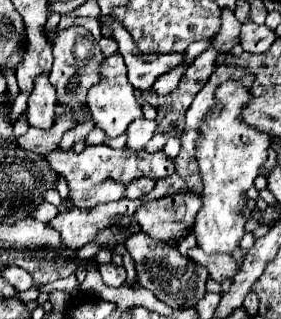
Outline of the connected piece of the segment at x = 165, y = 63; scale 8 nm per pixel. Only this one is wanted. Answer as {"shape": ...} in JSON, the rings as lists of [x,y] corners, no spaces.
{"shape":[[[105,17],[105,23],[113,29],[115,41],[119,45],[119,53],[125,59],[125,65],[129,69],[129,81],[135,89],[149,89],[153,87],[153,81],[157,81],[161,75],[169,73],[171,69],[179,65],[191,65],[185,61],[185,53],[167,53],[167,55],[143,55],[135,49],[135,41],[131,41],[131,35],[119,25],[111,21],[111,17]]]}

